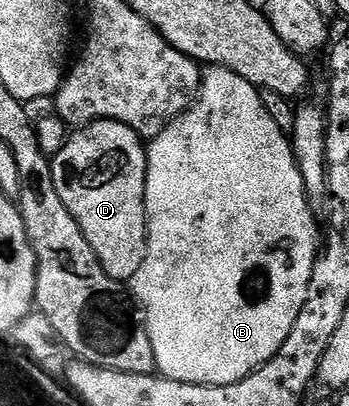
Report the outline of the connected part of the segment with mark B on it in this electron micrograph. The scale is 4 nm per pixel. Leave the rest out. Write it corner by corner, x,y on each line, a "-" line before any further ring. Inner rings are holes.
213,65
203,70
200,78
200,91
196,94
196,100
192,102
190,108
182,116
175,117
157,137
151,138
150,144
147,146
147,151
148,174
146,175
146,195
144,196
144,214
148,220
146,259
142,263
142,267
138,267
138,271
132,277
130,293
134,298
135,304
138,306
139,312
142,314
144,324
148,326
150,347
154,347
156,368
170,381
181,381
182,383
190,383
191,385
229,385
230,383
238,383
242,379
249,377
252,373
255,373
258,367
262,367
267,361
274,359
274,355
278,355
282,343
286,343
286,335
290,335
294,323
298,323
298,315
302,315
302,305
306,303
306,291
310,287
310,279
314,275
314,263
318,256
318,229
316,233
316,217
312,214
314,209
308,200
308,192
304,190
302,171
298,171
298,163
292,150
292,142
280,130
278,123
274,123
274,119
270,119
269,113
266,112
266,107
262,107
260,90
255,85
246,83
246,79
242,79
242,75
234,75
234,71
230,71
226,67

